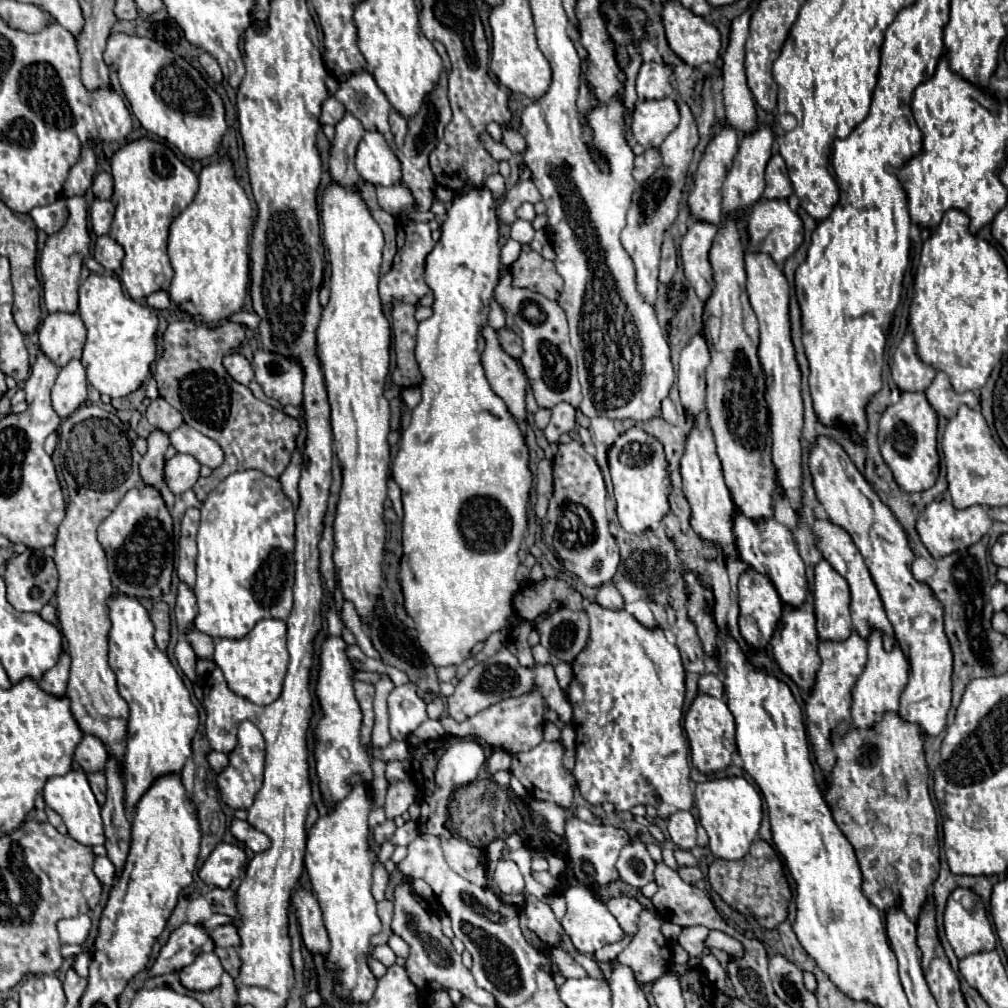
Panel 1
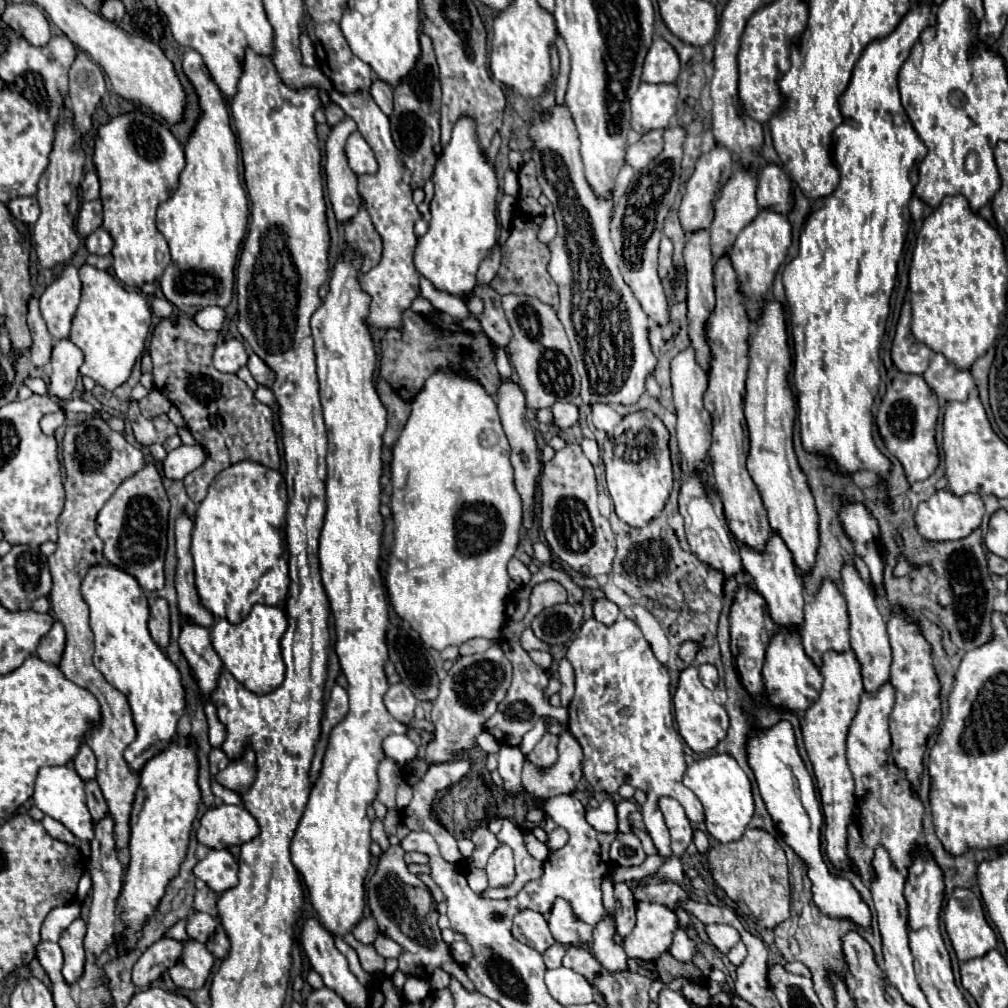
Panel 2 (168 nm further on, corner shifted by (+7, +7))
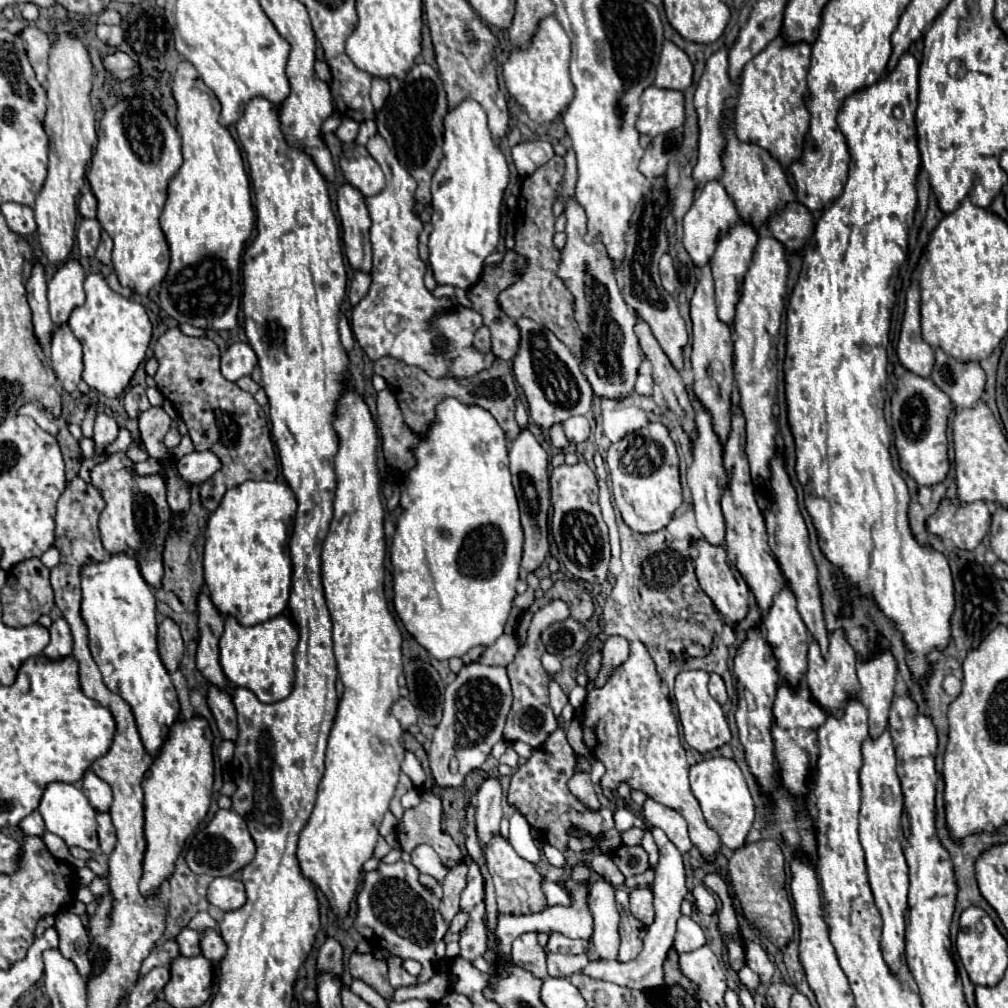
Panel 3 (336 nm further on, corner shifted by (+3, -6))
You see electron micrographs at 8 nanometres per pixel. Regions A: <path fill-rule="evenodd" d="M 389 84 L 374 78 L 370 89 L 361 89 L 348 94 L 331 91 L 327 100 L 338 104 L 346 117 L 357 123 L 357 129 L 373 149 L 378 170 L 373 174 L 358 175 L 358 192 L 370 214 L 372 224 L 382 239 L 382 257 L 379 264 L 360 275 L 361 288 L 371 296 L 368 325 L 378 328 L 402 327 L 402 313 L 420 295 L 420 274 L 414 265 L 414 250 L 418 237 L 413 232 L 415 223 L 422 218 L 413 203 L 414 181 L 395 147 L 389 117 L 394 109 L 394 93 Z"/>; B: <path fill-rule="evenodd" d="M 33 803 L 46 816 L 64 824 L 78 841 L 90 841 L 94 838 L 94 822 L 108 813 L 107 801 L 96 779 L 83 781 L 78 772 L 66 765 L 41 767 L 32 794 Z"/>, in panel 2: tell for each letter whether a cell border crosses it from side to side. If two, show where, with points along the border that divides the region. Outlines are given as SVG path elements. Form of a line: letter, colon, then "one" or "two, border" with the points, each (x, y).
A: two, border (370, 89), (370, 96), (388, 117)
B: two, border (85, 781), (83, 785), (85, 803), (94, 821)

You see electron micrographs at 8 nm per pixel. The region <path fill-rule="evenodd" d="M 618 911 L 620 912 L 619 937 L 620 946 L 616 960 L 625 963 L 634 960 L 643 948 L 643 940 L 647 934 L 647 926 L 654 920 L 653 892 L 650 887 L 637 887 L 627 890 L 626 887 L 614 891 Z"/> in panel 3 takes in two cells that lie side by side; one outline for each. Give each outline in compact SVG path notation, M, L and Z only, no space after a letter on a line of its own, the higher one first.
M637 887L628 892L630 912L646 926L654 920L653 892L650 887Z
M626 887L615 889L614 895L620 912L620 946L616 960L625 963L634 960L643 948L647 926L637 920L630 912L629 890Z

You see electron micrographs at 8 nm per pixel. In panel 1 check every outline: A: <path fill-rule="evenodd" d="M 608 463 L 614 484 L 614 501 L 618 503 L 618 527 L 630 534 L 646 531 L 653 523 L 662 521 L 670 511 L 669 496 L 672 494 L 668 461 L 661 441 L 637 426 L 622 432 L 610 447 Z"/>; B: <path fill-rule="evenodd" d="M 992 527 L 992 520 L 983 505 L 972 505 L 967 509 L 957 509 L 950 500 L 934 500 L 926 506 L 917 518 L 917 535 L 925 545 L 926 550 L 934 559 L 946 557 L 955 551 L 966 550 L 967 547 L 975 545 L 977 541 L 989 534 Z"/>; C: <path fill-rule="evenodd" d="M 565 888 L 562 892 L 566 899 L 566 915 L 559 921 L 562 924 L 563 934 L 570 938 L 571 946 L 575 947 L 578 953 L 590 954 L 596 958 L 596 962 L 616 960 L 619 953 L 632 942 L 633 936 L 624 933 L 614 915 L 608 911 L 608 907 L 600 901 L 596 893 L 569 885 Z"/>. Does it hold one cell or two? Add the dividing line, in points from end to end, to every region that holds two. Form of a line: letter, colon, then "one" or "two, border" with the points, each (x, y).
A: one
B: one
C: two, border (625, 935), (617, 941), (601, 946), (593, 955)

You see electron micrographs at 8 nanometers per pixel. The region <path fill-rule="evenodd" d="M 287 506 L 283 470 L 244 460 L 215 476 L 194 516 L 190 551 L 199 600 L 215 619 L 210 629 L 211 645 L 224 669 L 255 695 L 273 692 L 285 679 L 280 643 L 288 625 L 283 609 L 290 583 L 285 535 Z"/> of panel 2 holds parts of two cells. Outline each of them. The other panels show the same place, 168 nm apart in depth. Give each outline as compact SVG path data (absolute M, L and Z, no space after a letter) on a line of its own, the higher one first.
M244 460L225 468L211 481L194 516L190 551L199 600L215 620L227 619L230 624L239 624L256 604L283 606L290 583L285 535L287 506L283 470Z
M256 604L239 624L230 624L227 619L216 619L210 629L211 645L224 669L239 684L255 695L269 694L281 686L285 679L286 667L280 643L287 625L283 606Z

